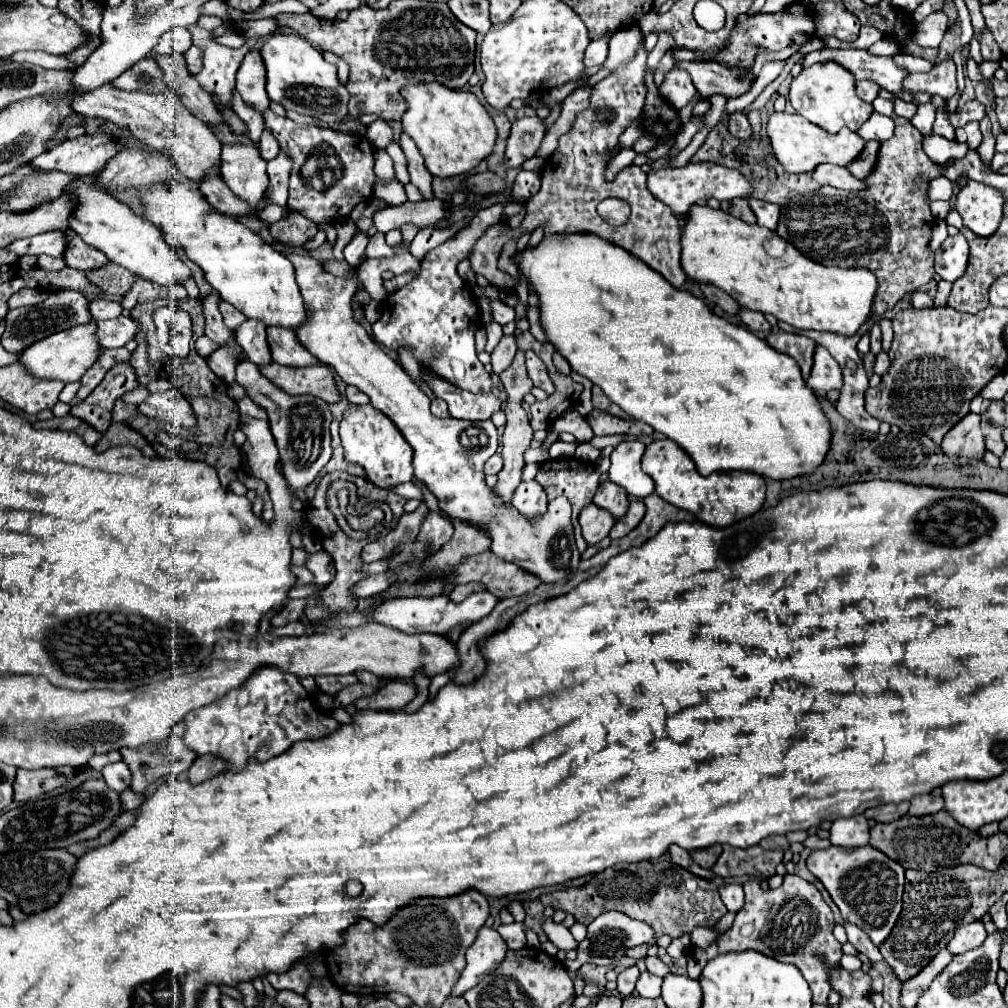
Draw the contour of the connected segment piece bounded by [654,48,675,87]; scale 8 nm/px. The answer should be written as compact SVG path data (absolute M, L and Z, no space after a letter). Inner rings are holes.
M670 48L666 51L658 67L656 69L656 73L654 73L654 82L660 87L665 79L667 73L673 68L675 64L674 56L673 56L673 48Z

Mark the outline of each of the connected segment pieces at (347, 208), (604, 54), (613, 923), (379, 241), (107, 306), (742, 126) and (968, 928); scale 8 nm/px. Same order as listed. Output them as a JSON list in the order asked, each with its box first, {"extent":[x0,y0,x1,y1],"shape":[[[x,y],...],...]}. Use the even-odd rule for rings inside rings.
[{"extent":[266,111,374,221],"shape":[[[266,111],[266,127],[278,137],[278,143],[294,159],[290,175],[288,207],[296,209],[310,221],[340,221],[348,217],[354,205],[370,199],[374,185],[374,145],[354,133],[322,129],[312,125],[298,125],[288,117],[278,117]],[[320,145],[320,149],[316,149]]]},{"extent":[584,39,608,67],"shape":[[[608,39],[593,40],[585,51],[584,63],[586,67],[598,67],[608,57]]]},{"extent":[576,911,654,965],"shape":[[[606,911],[588,925],[586,939],[578,943],[576,961],[594,963],[594,965],[614,965],[616,961],[620,961],[620,957],[626,955],[628,949],[632,949],[636,945],[650,943],[652,939],[654,939],[654,929],[650,929],[650,925],[646,925],[644,921],[626,917],[626,915],[618,913],[618,911]]]},{"extent":[364,233,408,259],"shape":[[[376,233],[376,235],[370,237],[364,255],[366,255],[368,259],[372,259],[372,257],[392,257],[394,253],[406,251],[406,249],[408,249],[406,243],[398,243],[398,245],[394,247],[394,245],[388,245],[388,243],[386,243],[386,239],[384,239],[382,233]]]},{"extent":[90,301,122,321],"shape":[[[92,301],[90,303],[90,313],[96,321],[100,319],[116,319],[122,315],[122,305],[114,301]]]},{"extent":[728,111,752,141],"shape":[[[736,111],[734,115],[730,115],[730,125],[728,125],[728,129],[730,129],[730,133],[734,135],[734,137],[738,137],[740,141],[748,141],[750,137],[752,137],[752,129],[750,129],[750,123],[748,123],[748,119],[746,119],[746,115],[740,111]]]},{"extent":[948,921,986,955],"shape":[[[972,921],[968,925],[962,925],[954,937],[948,941],[948,951],[954,955],[960,955],[964,951],[976,949],[978,945],[982,945],[986,939],[986,929],[982,921]]]}]

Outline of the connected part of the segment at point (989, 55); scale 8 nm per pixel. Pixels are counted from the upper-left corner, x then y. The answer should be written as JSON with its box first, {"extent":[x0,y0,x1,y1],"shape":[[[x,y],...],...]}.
{"extent":[980,29,1002,61],"shape":[[[988,29],[984,31],[984,35],[980,37],[980,45],[982,45],[982,57],[984,59],[992,59],[992,61],[1000,61],[1002,59],[1002,51],[998,49],[992,33],[988,33]]]}

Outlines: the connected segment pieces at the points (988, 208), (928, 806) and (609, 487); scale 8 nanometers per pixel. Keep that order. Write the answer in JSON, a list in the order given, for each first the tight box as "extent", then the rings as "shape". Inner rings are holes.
[{"extent":[956,181,1004,237],"shape":[[[966,181],[956,195],[956,211],[960,213],[964,227],[980,237],[988,237],[996,231],[1002,219],[1004,199],[1000,191],[978,181]]]},{"extent":[910,795,944,817],"shape":[[[920,795],[920,797],[914,797],[912,801],[910,801],[910,815],[920,815],[920,817],[924,817],[924,815],[930,815],[930,813],[938,813],[940,809],[944,807],[944,801],[942,801],[942,797],[932,797],[932,795]]]},{"extent":[594,481,630,519],"shape":[[[604,481],[594,495],[594,505],[610,511],[618,519],[618,517],[626,515],[630,501],[628,501],[628,493],[622,487],[614,485],[612,481]]]}]

